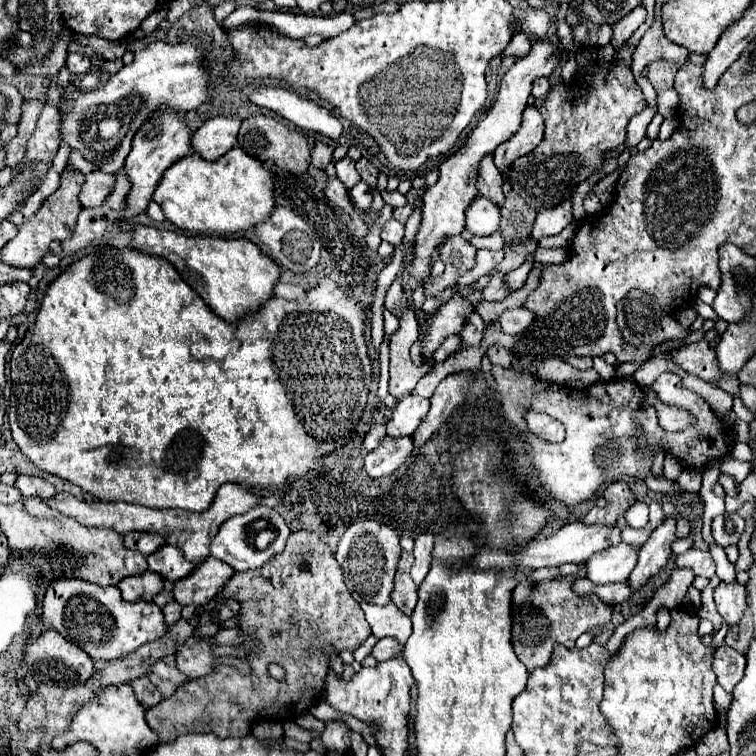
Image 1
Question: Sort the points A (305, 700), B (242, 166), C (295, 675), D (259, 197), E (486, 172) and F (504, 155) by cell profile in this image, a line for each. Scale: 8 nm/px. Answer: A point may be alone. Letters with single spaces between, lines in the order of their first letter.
A C
B D
E
F

